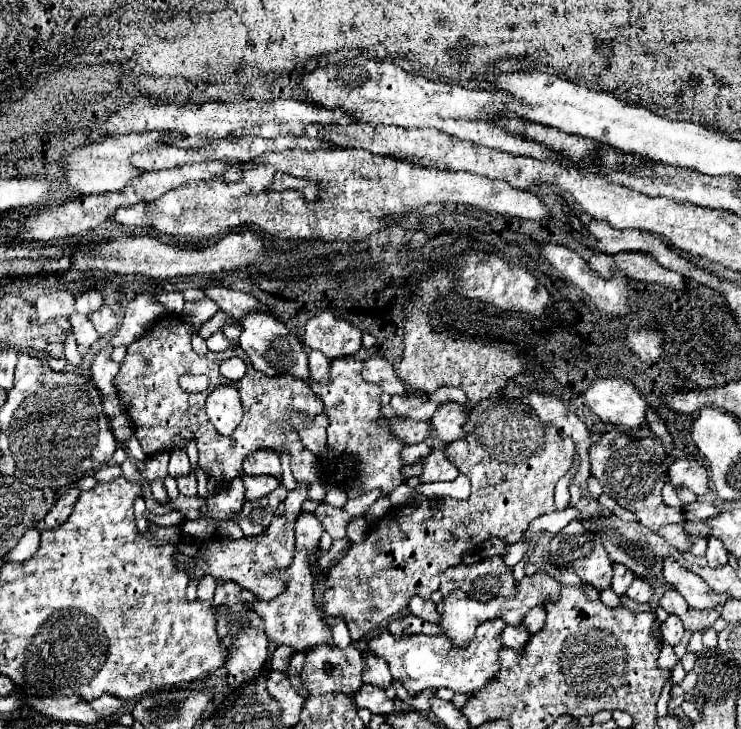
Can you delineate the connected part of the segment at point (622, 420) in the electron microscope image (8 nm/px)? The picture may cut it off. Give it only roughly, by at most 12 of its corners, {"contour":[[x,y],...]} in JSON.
{"contour":[[596,380],[584,396],[602,422],[632,430],[646,402],[624,380]]}

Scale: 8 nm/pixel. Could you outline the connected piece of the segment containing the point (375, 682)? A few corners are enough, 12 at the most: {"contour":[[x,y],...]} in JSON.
{"contour":[[364,656],[364,684],[386,690],[392,682],[386,662]]}

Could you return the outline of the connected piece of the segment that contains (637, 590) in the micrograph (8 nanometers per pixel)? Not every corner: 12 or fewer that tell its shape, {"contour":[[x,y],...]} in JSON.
{"contour":[[634,578],[628,596],[634,602],[648,602],[652,596],[652,584]]}

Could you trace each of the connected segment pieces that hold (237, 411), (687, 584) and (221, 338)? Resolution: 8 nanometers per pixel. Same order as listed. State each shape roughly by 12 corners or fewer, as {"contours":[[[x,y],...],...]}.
{"contours":[[[234,386],[208,394],[206,414],[222,436],[242,420],[242,400]],[[664,558],[664,580],[692,608],[724,604],[700,576]],[[222,332],[206,338],[210,350],[228,350],[232,342]]]}

